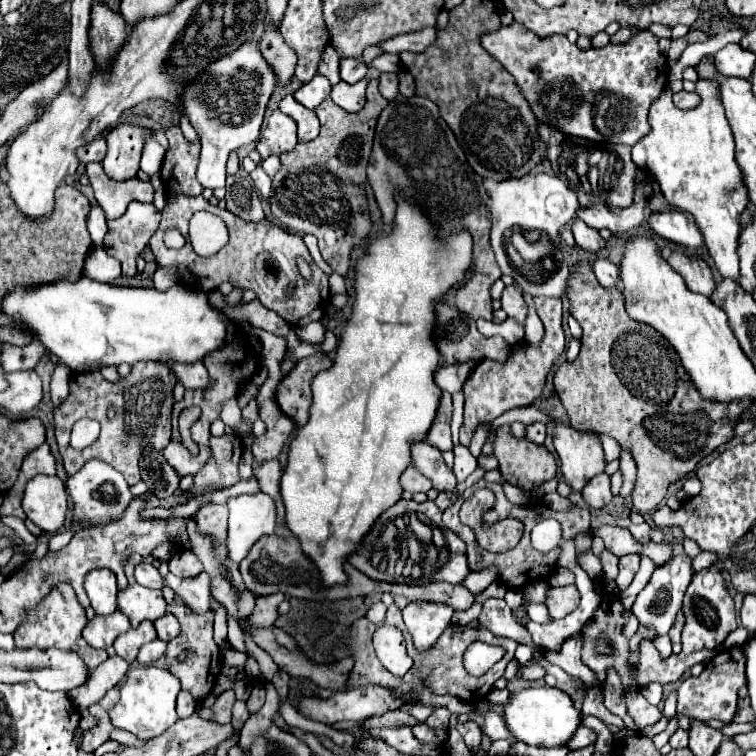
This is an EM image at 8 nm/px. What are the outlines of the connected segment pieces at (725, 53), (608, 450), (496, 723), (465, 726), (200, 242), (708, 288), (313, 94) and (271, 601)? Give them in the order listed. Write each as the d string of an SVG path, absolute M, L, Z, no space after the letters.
M729 43L715 53L715 69L725 77L749 79L755 65L755 53L741 49L739 43Z
M601 435L601 443L603 443L603 451L605 451L605 463L611 463L611 461L619 459L621 447L617 445L617 441L613 441L613 439L607 437L607 435Z
M495 712L480 713L484 718L484 724L481 726L483 733L491 738L492 741L499 739L509 739L515 743L515 738L509 733L503 717Z
M475 721L461 723L461 725L457 725L457 731L461 733L463 741L467 743L467 749L469 749L471 753L477 753L477 749L479 749L479 743L481 743L481 737L483 737L481 729L477 727L477 723L475 723Z
M199 211L191 217L189 239L197 255L209 257L227 243L227 227L217 215Z
M675 251L675 253L671 253L671 257L667 261L685 279L685 283L691 291L707 295L707 297L715 291L715 281L713 281L711 269L701 257L693 259L693 257L687 257L687 255Z
M315 75L309 83L301 85L293 97L305 105L307 109L315 109L325 97L329 97L329 91L331 91L331 83L323 77L323 75Z
M275 593L271 597L257 597L253 615L249 617L251 625L257 627L271 627L277 619L277 605L283 601L285 597L281 593Z

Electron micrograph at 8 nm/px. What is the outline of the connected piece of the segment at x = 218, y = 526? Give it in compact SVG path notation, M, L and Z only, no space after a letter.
M207 505L201 507L195 515L199 531L209 535L213 541L225 541L227 537L227 507L225 505Z

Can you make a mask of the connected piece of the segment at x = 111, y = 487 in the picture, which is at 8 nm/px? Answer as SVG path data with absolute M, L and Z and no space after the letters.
M99 459L87 461L75 475L71 475L67 481L67 489L75 505L75 521L85 521L89 525L103 525L105 521L113 521L127 509L133 499L123 475Z

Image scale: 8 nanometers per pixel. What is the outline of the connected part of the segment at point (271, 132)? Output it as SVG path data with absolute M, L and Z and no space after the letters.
M279 109L273 111L257 143L257 151L261 153L261 159L267 159L269 155L275 155L275 153L285 153L293 145L297 145L295 123Z

